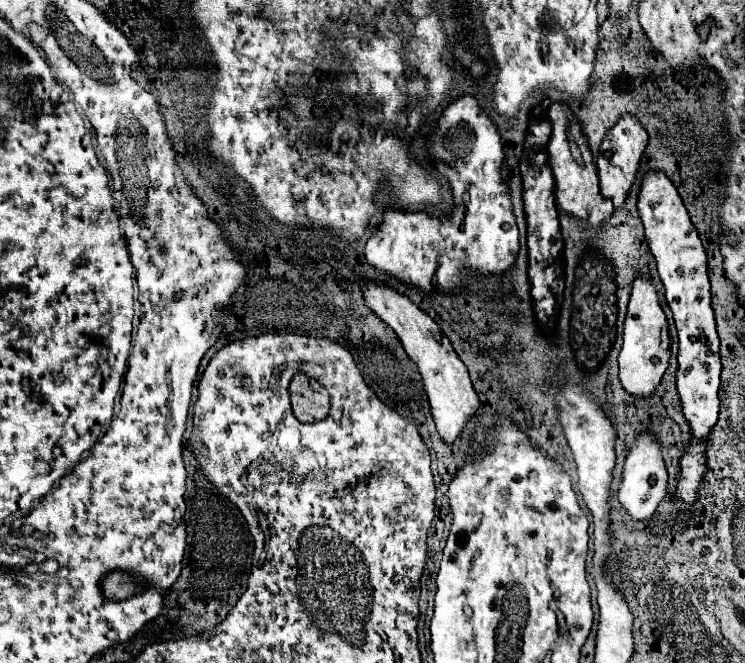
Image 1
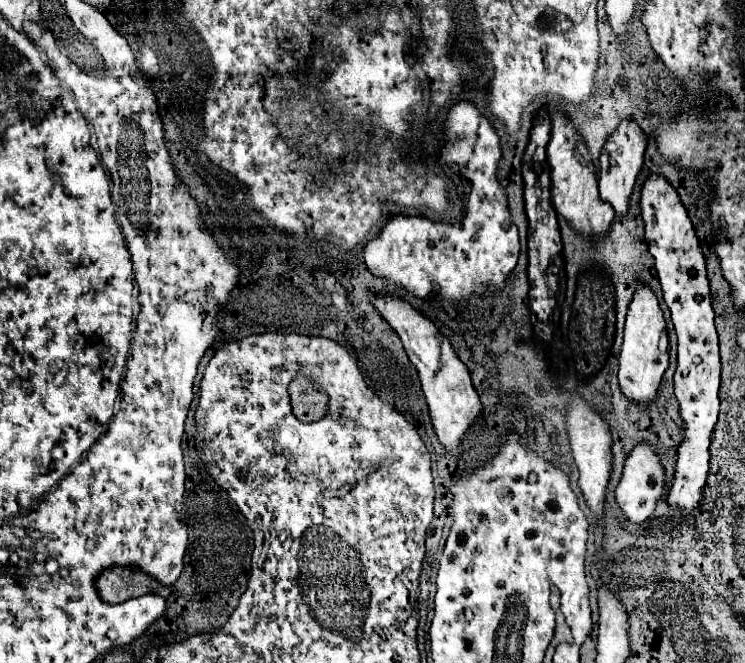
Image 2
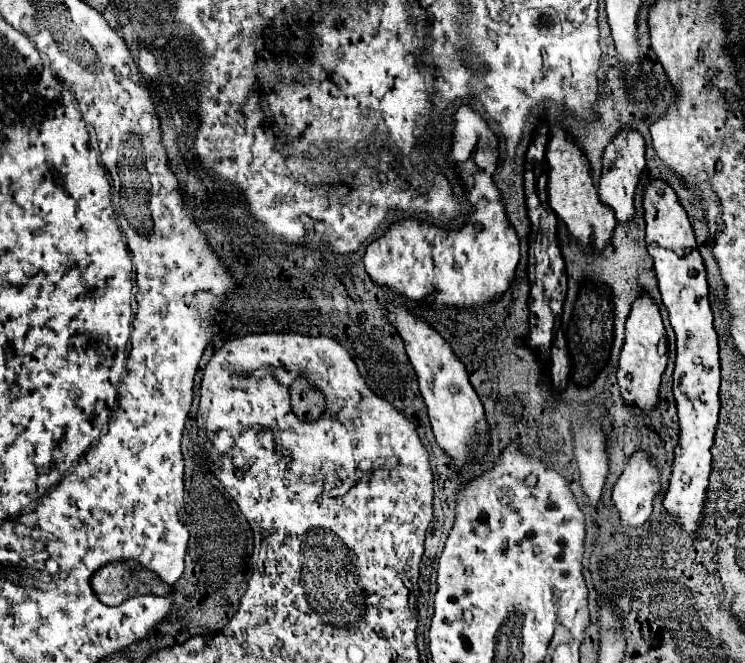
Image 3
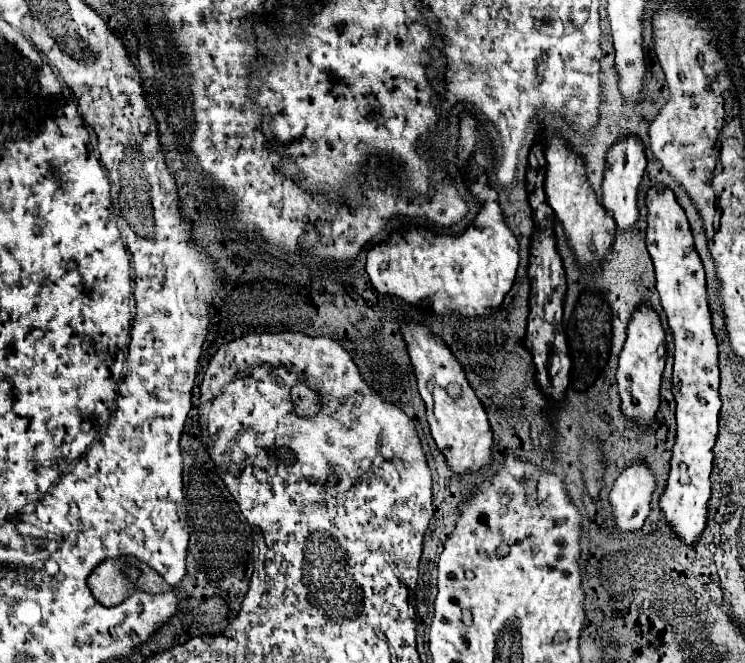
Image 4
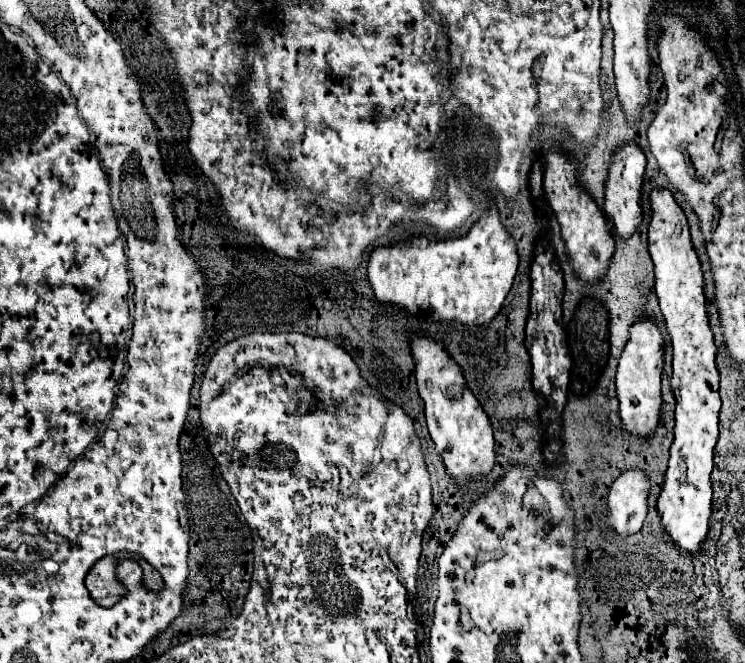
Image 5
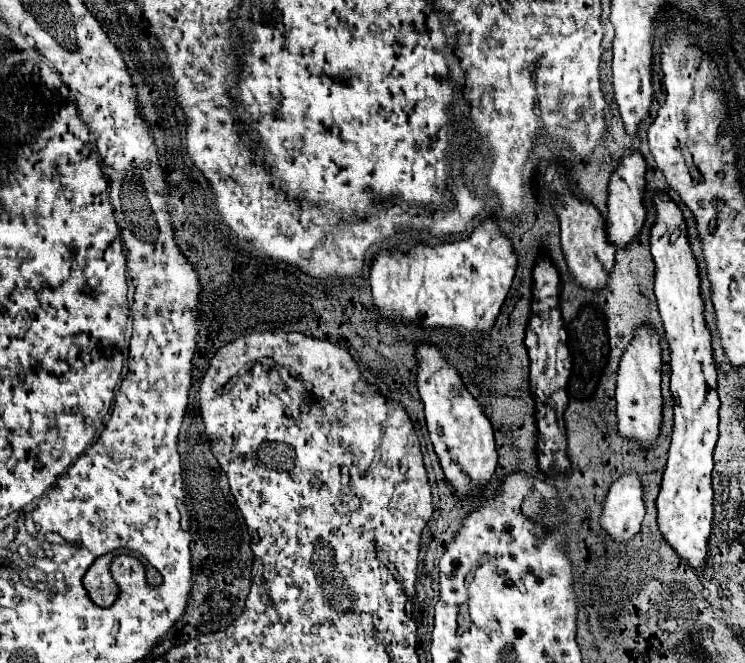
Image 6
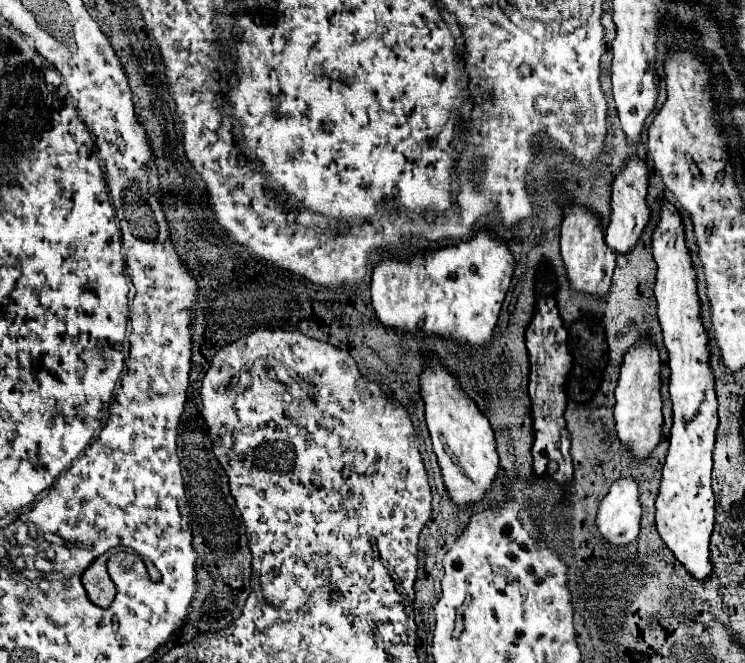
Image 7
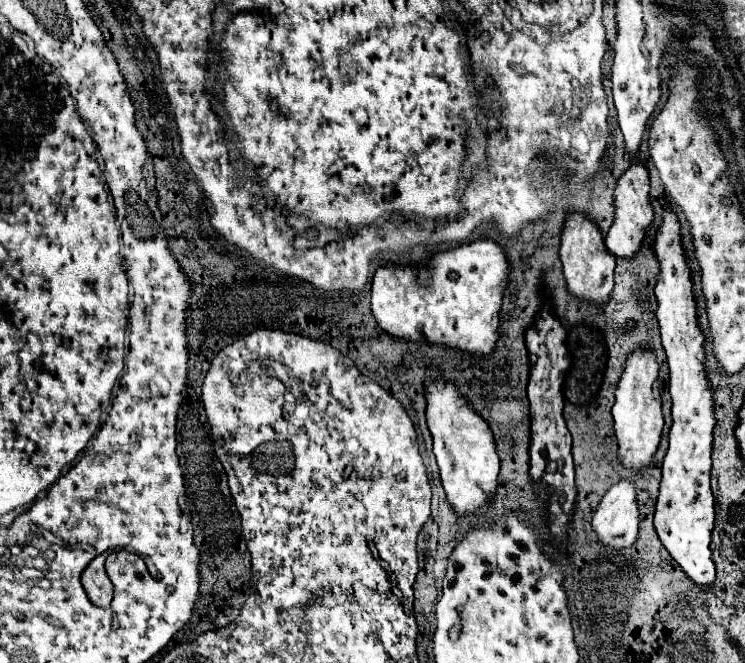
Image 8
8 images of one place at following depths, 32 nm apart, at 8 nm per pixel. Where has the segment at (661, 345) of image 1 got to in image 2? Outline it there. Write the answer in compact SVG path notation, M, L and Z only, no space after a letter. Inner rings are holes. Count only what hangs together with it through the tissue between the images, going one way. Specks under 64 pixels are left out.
M644 284L636 288L636 296L628 310L624 344L618 362L620 362L618 380L620 380L622 394L628 400L636 400L638 404L654 402L662 374L668 368L668 336L666 336L666 322L658 306L658 300L650 288L644 288Z

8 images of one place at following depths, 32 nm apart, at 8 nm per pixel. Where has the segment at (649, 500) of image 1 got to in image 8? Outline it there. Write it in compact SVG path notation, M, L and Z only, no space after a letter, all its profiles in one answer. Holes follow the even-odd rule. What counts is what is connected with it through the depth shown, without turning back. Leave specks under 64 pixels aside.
M628 480L616 482L598 504L592 516L598 542L606 548L630 548L638 536L636 488Z

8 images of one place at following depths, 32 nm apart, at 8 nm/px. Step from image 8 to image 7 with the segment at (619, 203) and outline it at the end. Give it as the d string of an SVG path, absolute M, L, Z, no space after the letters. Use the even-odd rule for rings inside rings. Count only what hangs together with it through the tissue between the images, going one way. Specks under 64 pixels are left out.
M630 158L624 170L612 182L612 218L606 228L606 244L616 254L628 254L642 238L646 224L650 222L650 206L646 202L648 194L648 168L640 158Z

